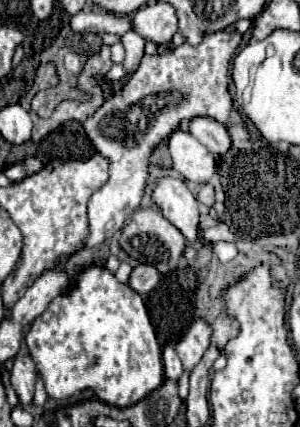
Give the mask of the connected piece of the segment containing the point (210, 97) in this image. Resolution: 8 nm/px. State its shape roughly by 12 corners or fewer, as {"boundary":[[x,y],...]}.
{"boundary":[[239,31],[139,69],[83,123],[109,161],[89,239],[139,207],[155,149],[195,117],[251,131],[229,95]]}

